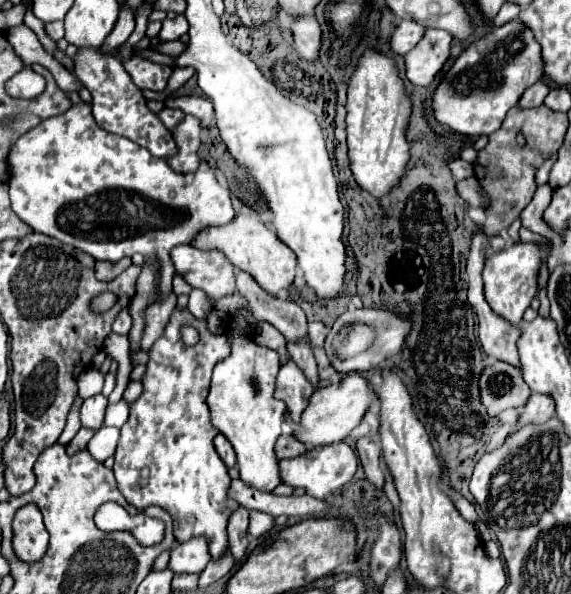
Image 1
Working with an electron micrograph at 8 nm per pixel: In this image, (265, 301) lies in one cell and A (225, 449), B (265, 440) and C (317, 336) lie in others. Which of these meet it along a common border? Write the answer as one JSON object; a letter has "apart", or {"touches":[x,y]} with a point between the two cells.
{"A":"apart","B":{"touches":[252,316]},"C":{"touches":[307,331]}}

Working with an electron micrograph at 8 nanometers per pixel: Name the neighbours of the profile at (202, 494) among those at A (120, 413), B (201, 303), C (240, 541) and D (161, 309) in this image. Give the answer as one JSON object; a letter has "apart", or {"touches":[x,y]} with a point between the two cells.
{"A":{"touches":[128,416]},"B":{"touches":[193,314]},"C":{"touches":[227,527]},"D":{"touches":[163,329]}}

